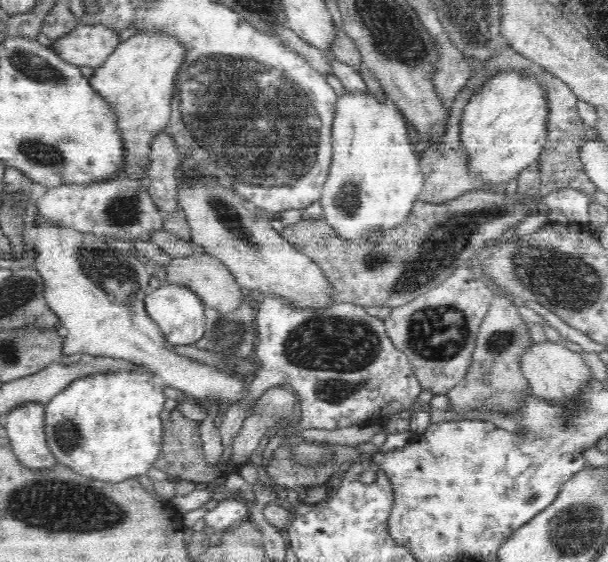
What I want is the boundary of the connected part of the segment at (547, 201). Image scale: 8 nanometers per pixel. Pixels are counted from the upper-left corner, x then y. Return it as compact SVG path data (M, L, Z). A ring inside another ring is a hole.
M565 188L544 195L543 205L548 211L559 211L566 215L573 226L588 226L589 204L592 202L581 190Z

